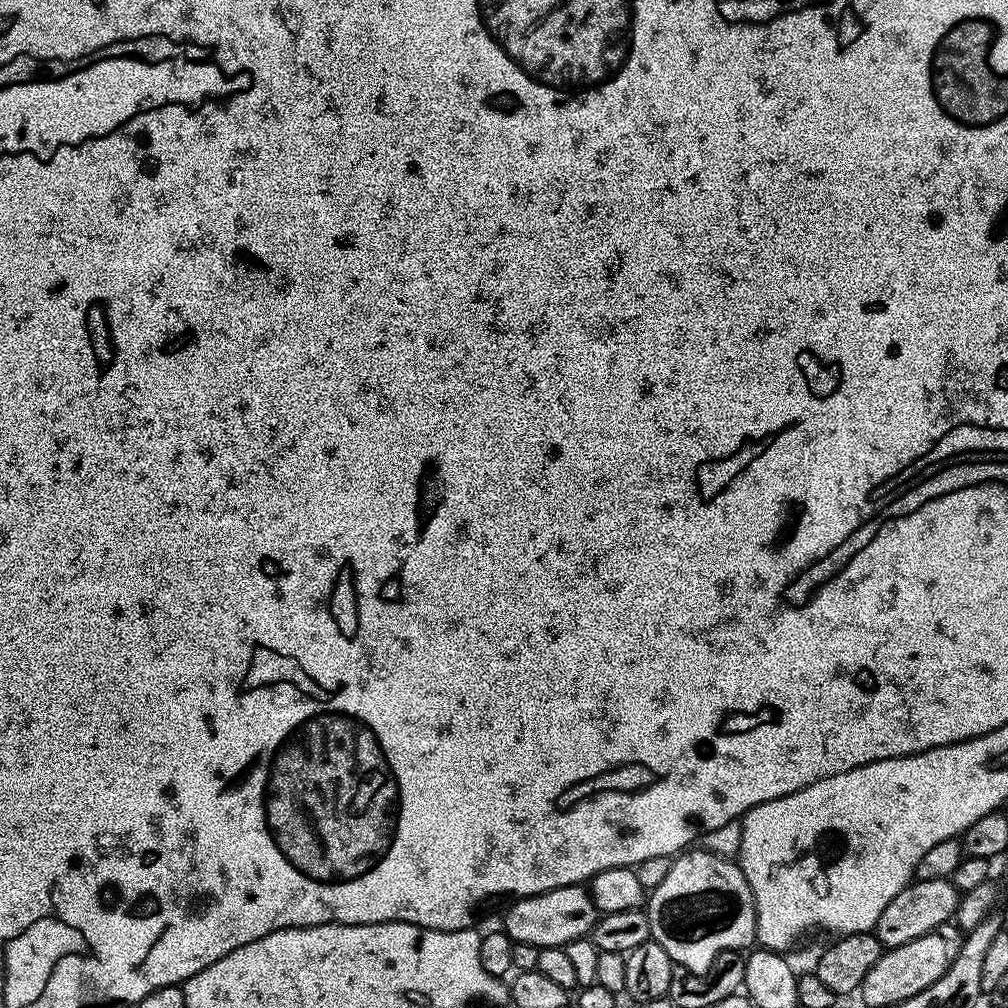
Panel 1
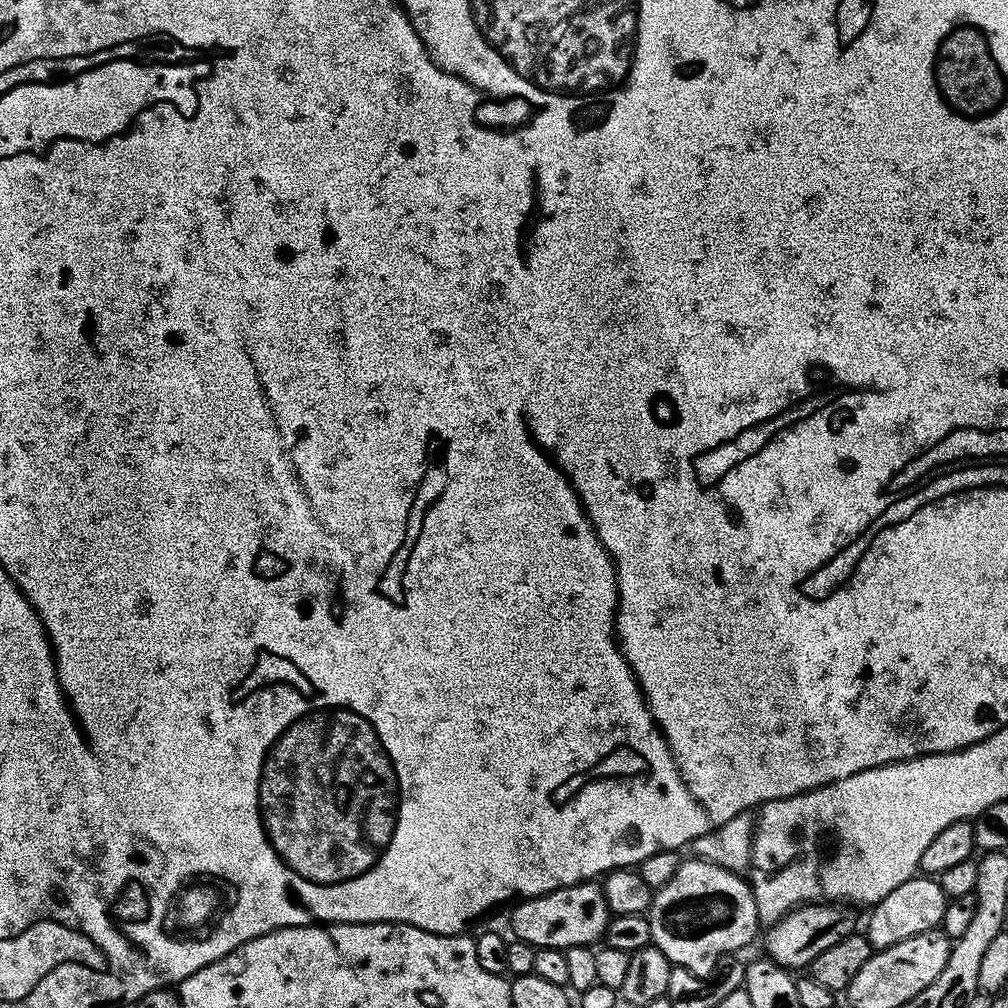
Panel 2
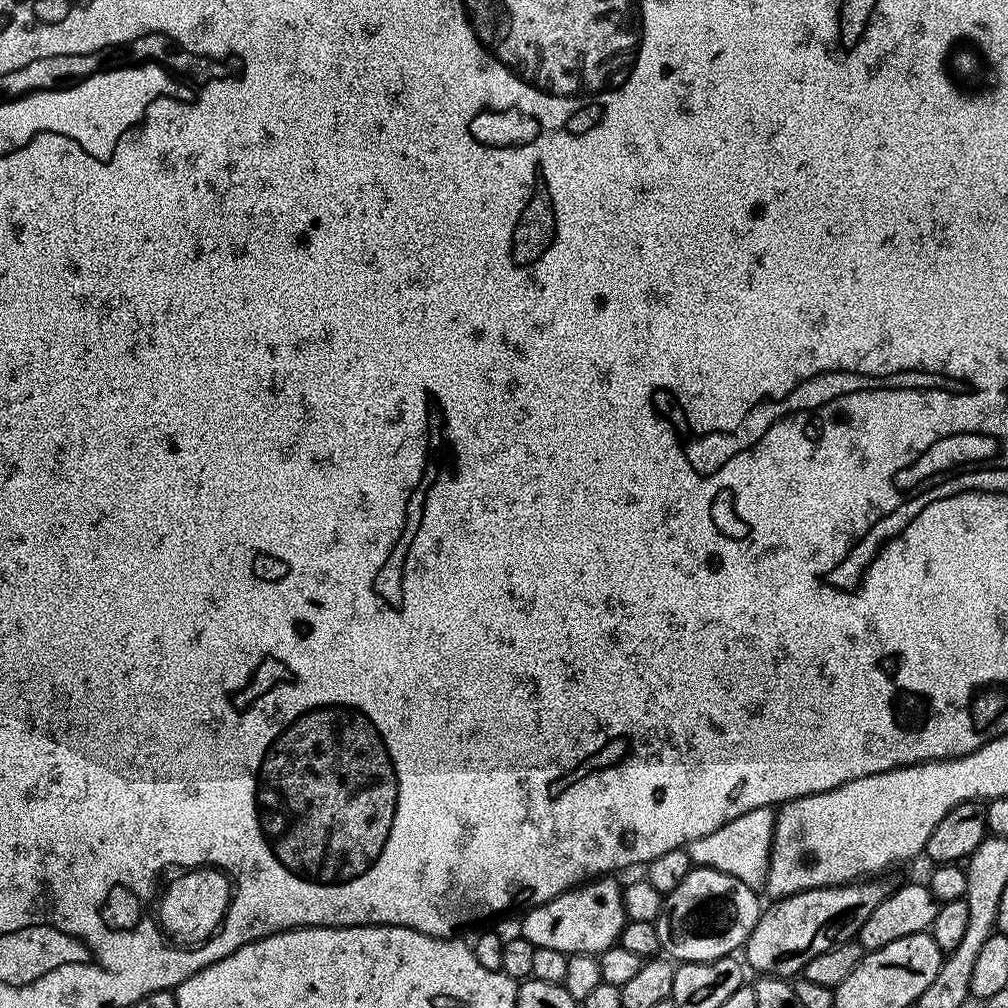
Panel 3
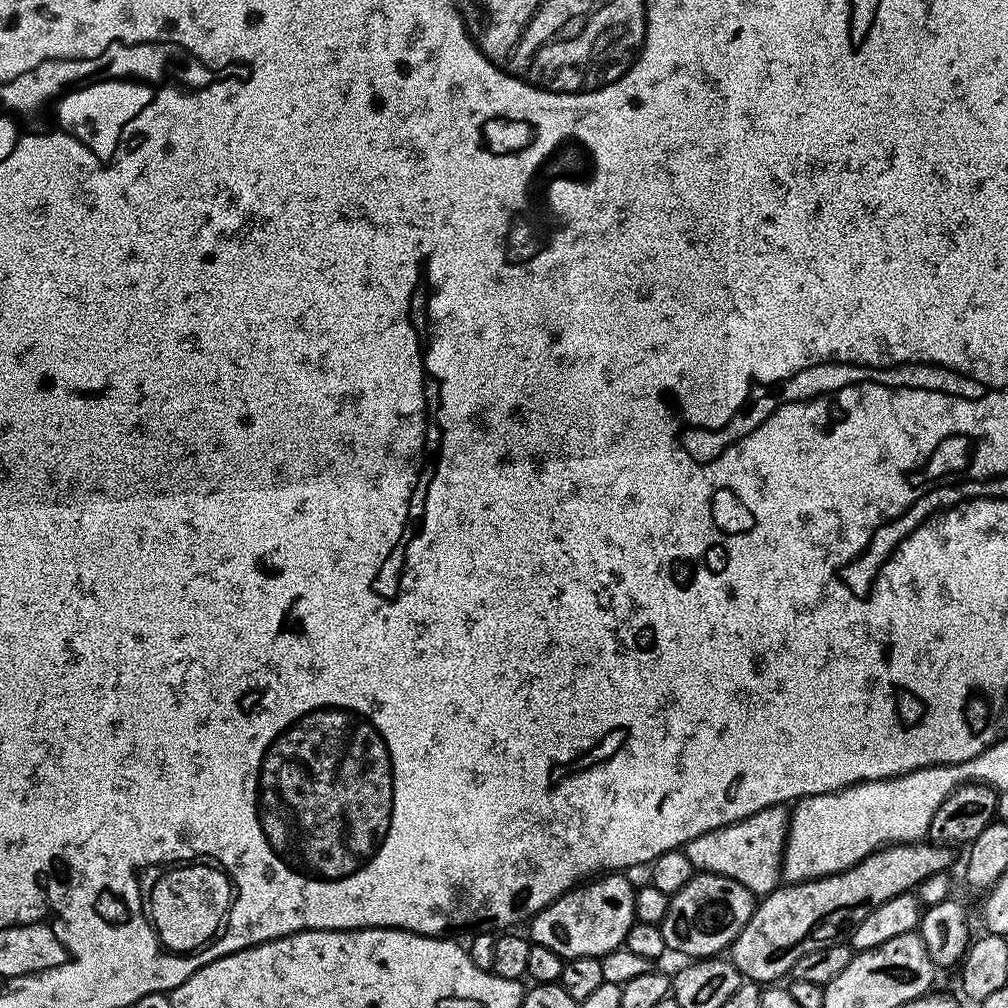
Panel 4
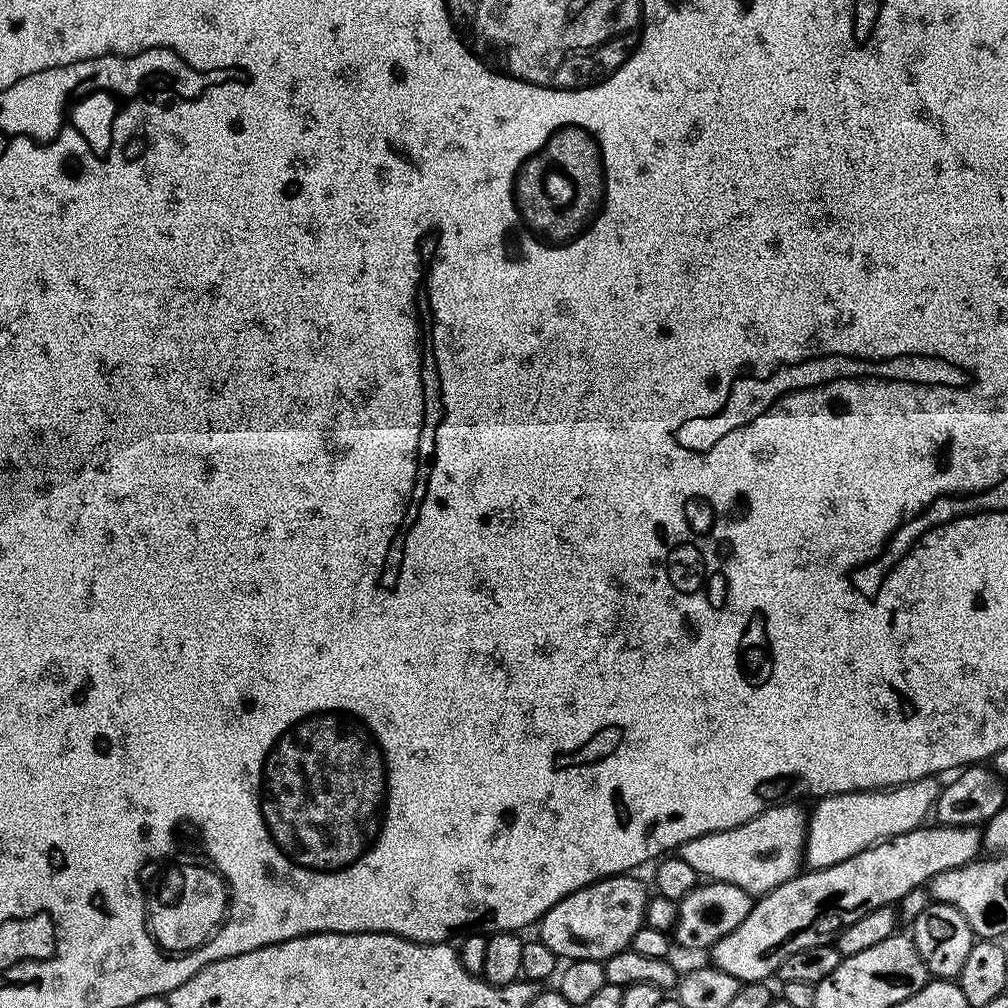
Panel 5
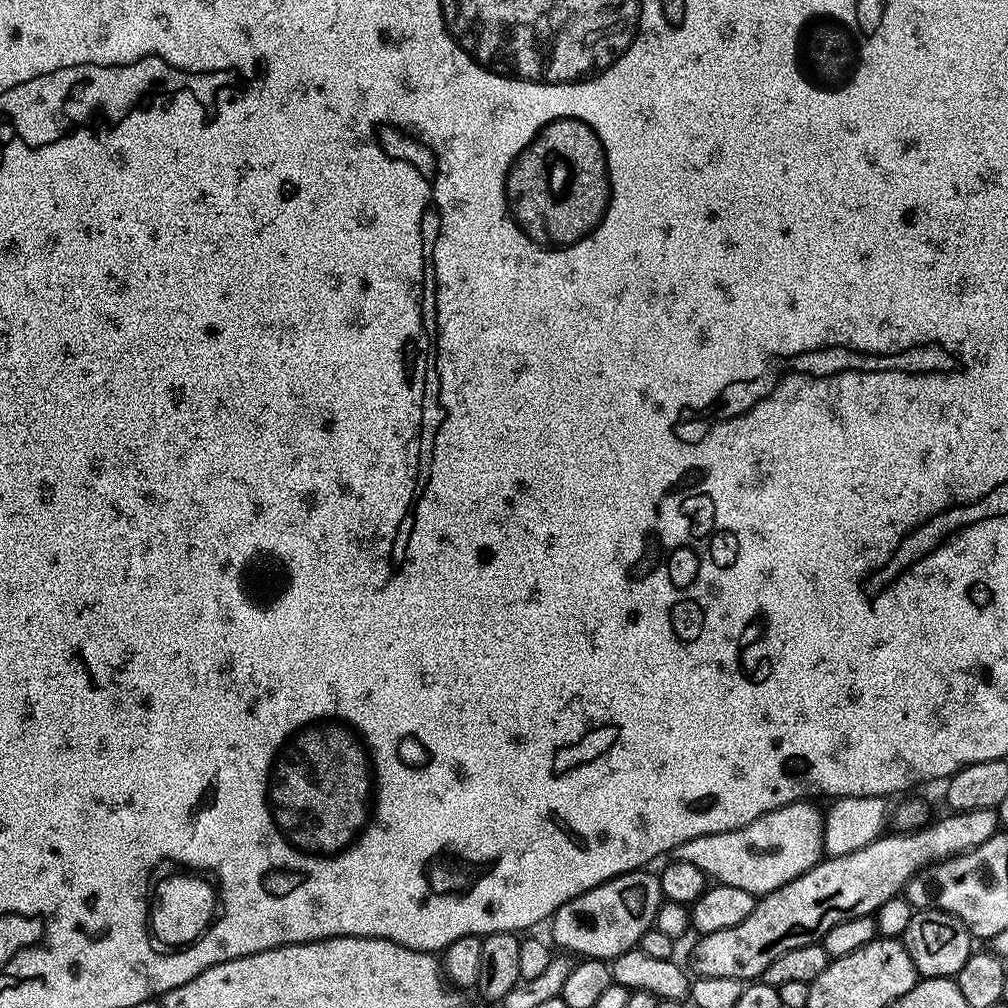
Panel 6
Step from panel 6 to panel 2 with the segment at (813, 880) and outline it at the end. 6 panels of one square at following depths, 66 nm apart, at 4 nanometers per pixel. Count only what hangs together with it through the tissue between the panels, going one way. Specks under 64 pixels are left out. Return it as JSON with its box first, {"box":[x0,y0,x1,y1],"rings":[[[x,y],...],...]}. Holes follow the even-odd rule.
{"box":[764,902,857,970],"rings":[[[817,902],[793,908],[767,929],[768,937],[764,940],[767,959],[789,970],[807,969],[812,960],[822,954],[822,950],[830,950],[830,946],[857,931],[856,916],[851,911],[855,912],[844,902]]]}

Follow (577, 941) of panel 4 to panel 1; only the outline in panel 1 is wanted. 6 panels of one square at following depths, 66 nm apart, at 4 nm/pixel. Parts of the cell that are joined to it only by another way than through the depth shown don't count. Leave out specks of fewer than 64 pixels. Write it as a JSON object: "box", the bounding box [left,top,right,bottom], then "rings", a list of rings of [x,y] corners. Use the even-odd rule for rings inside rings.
{"box":[503,884,598,949],"rings":[[[579,884],[516,898],[509,904],[512,905],[504,916],[503,931],[513,942],[530,942],[538,949],[562,948],[571,940],[587,937],[598,919],[591,891]]]}

